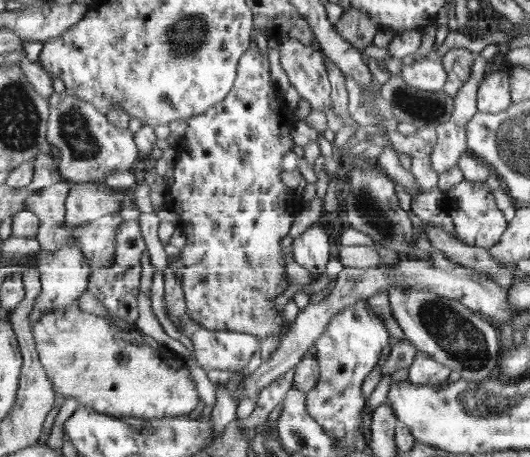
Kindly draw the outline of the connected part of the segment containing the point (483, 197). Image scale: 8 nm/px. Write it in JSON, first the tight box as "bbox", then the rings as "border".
{"bbox":[443,178,509,251],"border":[[[465,178],[460,183],[456,183],[444,193],[443,207],[452,217],[454,223],[452,236],[456,243],[461,240],[468,246],[485,248],[488,251],[501,241],[503,232],[509,228],[508,217],[498,207],[495,193],[485,181],[473,182]]]}

